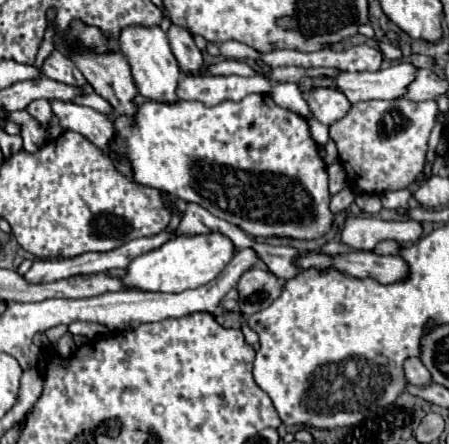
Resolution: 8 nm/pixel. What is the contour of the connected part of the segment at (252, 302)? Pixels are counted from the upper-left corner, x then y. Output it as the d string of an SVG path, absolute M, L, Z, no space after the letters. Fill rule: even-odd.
M253 267L245 271L237 283L239 291L239 307L245 317L269 307L283 291L283 281L267 269Z

